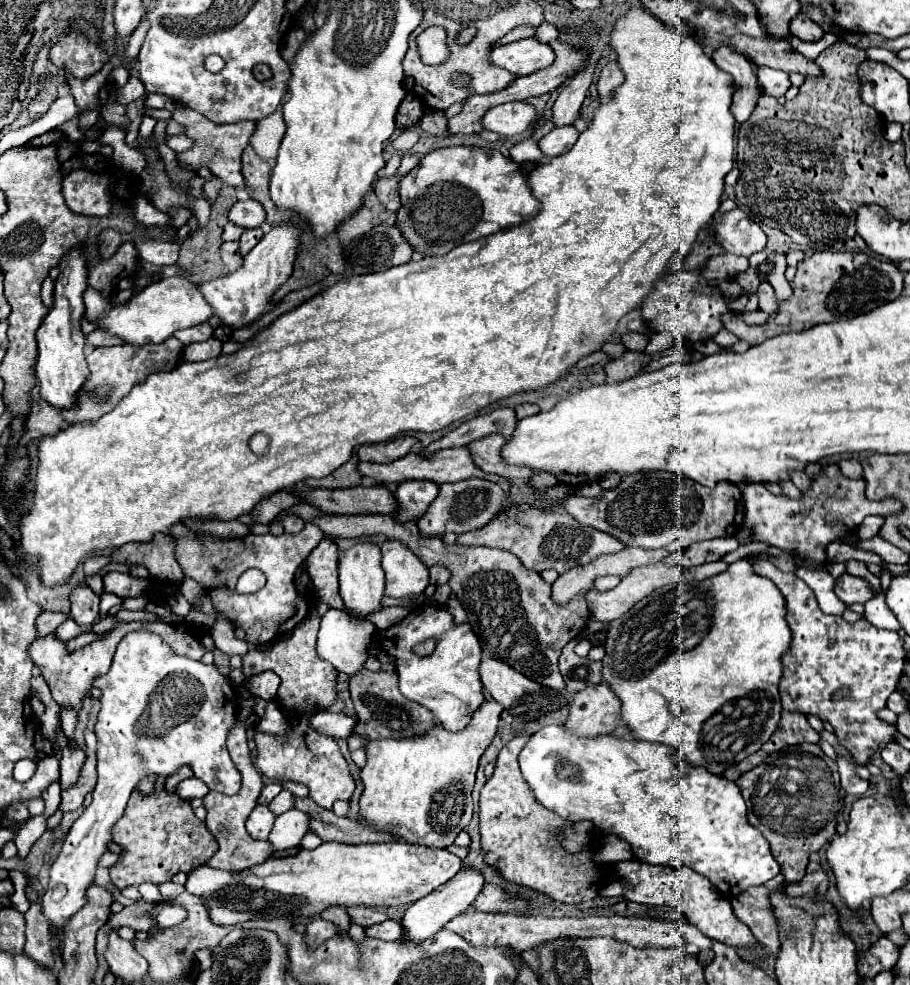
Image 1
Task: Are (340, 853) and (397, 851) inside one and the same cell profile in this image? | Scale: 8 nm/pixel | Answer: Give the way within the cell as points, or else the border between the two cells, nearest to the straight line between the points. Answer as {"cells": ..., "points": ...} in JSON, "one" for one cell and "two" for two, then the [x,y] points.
{"cells":"one","points":[[393,853]]}

